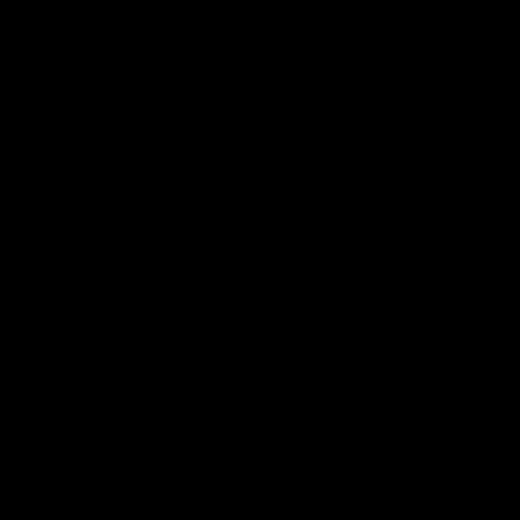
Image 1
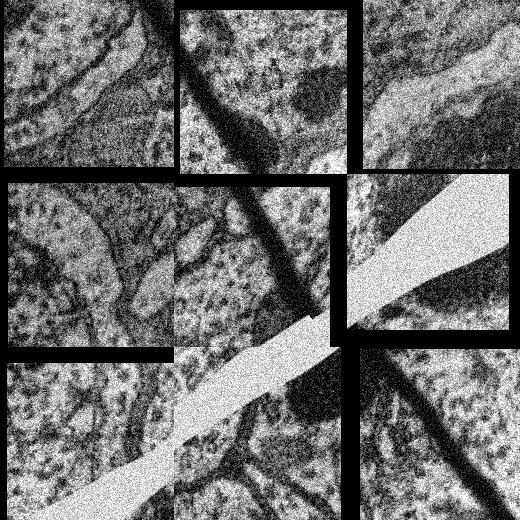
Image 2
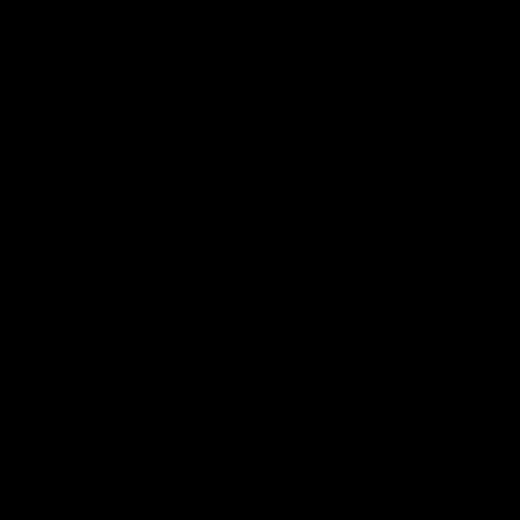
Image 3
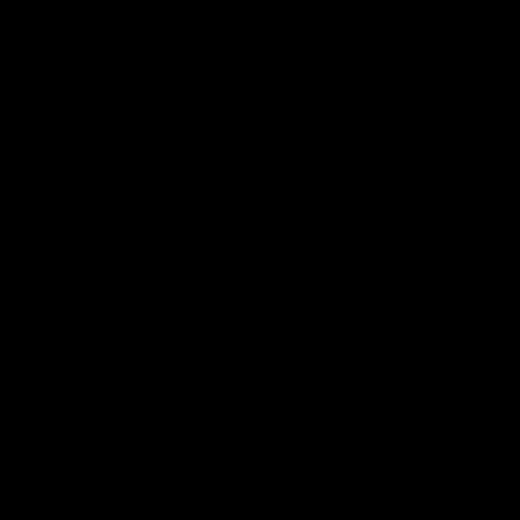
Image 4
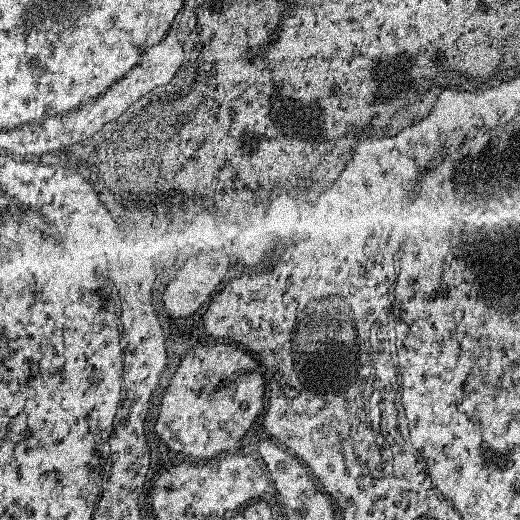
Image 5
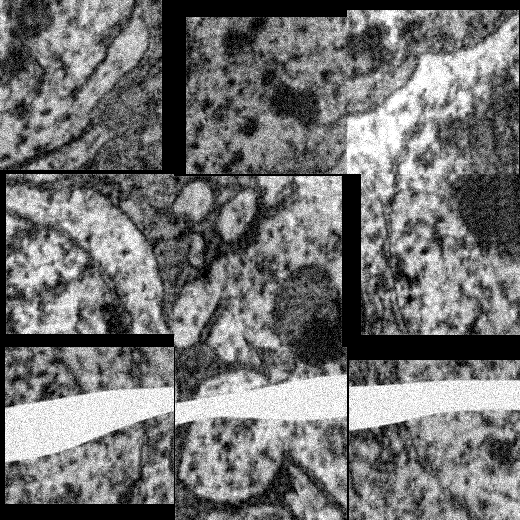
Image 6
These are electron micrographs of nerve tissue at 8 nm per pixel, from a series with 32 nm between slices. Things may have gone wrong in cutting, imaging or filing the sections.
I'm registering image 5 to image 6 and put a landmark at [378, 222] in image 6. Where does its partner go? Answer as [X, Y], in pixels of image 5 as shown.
[385, 269]

